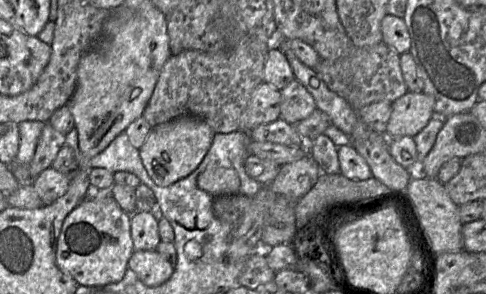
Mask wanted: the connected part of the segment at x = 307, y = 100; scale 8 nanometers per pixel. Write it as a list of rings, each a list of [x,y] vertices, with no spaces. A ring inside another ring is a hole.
[[[296,79],[292,80],[280,92],[280,118],[291,125],[306,119],[317,108],[313,96]]]

